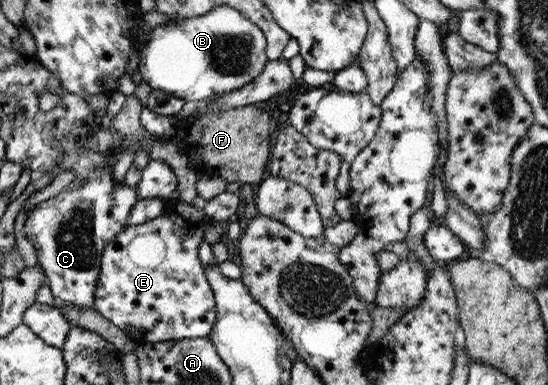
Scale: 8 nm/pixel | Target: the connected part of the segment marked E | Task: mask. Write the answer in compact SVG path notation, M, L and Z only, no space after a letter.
M174 199L172 204L170 204L162 214L156 216L156 218L152 218L138 225L126 225L112 240L107 242L101 253L100 270L96 287L94 287L93 309L100 314L100 316L106 318L110 324L124 330L136 343L155 343L158 341L175 341L181 338L206 337L212 325L214 325L214 321L216 321L216 308L212 289L208 285L206 275L204 275L204 268L198 259L198 248L200 247L200 242L203 240L202 236L204 236L204 230L206 230L206 226L208 226L209 220L210 218L200 212L192 203Z

